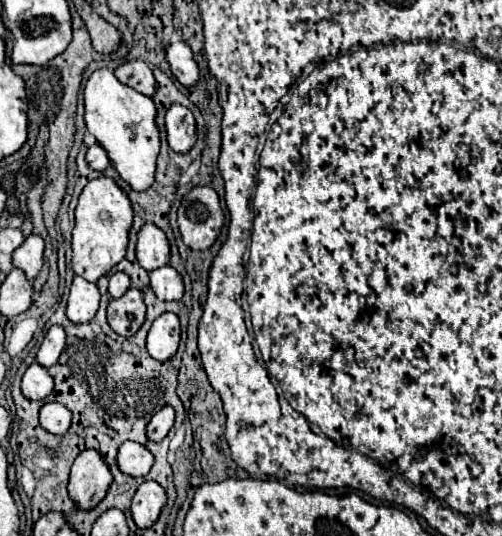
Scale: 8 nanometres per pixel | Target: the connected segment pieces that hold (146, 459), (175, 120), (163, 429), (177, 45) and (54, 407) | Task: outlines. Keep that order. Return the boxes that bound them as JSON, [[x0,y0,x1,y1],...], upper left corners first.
[[117,441,155,477],[165,105,197,153],[147,405,175,441],[167,41,201,87],[39,403,73,435]]

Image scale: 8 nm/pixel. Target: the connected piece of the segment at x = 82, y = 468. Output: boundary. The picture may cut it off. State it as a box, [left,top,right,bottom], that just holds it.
[69,449,111,509]

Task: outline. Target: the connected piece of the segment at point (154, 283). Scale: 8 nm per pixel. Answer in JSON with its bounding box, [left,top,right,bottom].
[149,265,185,301]

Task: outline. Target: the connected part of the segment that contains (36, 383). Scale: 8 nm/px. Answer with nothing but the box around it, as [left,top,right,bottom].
[21,363,53,401]

